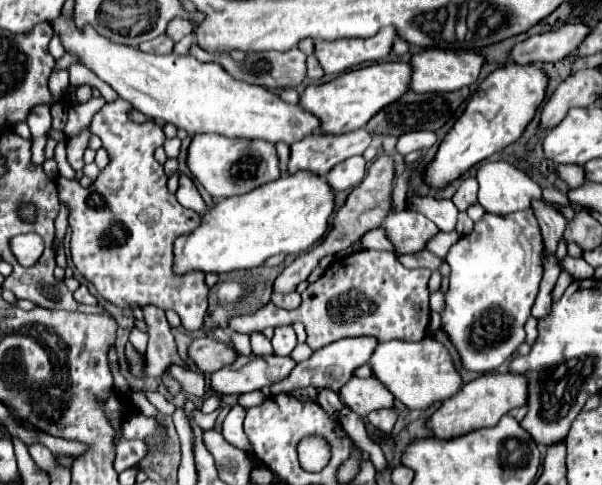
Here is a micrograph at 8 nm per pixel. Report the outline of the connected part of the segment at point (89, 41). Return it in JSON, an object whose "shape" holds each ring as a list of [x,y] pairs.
{"shape":[[[63,16],[53,20],[53,30],[59,32],[65,50],[77,54],[81,64],[107,82],[121,98],[129,100],[139,112],[153,120],[171,122],[187,130],[189,136],[197,132],[215,132],[229,138],[259,138],[273,144],[293,144],[321,126],[317,116],[311,116],[311,112],[297,104],[283,102],[267,88],[233,80],[217,62],[203,64],[193,56],[159,56],[141,52],[133,46],[113,44],[97,36],[93,28],[85,28],[83,32],[77,30],[73,18],[65,20]]]}

